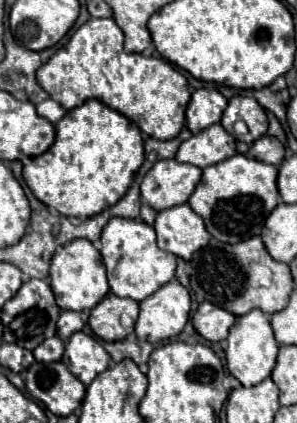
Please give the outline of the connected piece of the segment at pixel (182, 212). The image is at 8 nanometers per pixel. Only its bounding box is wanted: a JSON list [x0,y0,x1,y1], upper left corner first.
[153,203,211,261]

